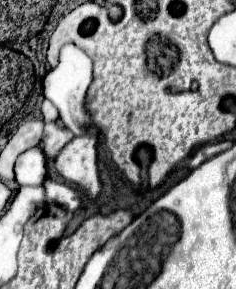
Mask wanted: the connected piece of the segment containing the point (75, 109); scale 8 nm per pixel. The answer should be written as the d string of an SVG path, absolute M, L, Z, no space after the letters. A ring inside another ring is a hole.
M64 45L60 51L58 67L48 71L46 77L42 79L42 95L58 107L64 127L70 129L74 135L96 135L98 133L90 125L90 115L84 109L84 99L86 99L86 91L90 83L92 83L92 59L76 45Z

